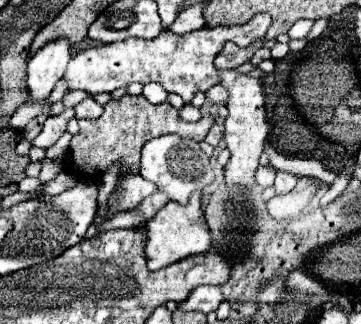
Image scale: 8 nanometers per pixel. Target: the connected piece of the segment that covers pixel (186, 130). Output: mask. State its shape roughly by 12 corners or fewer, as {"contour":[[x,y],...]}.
{"contour":[[142,94],[106,104],[78,120],[70,170],[96,178],[112,160],[138,174],[154,136],[202,142],[212,116],[182,122],[168,102]]}

